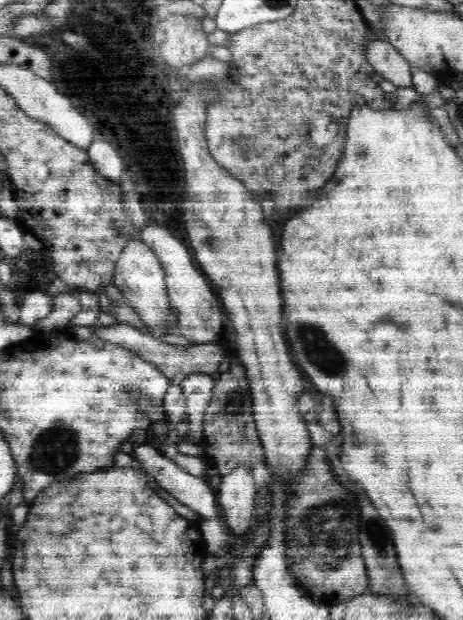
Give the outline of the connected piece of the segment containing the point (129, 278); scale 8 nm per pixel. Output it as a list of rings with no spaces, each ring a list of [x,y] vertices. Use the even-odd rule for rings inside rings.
[[[131,238],[120,251],[115,263],[115,273],[113,273],[113,289],[114,292],[126,298],[131,308],[139,314],[143,325],[151,331],[154,339],[166,341],[163,339],[164,333],[159,329],[161,321],[167,319],[168,293],[165,272],[154,250],[141,238]]]

